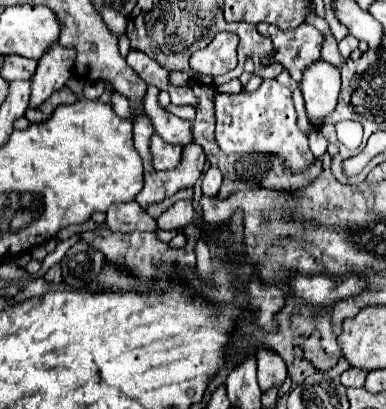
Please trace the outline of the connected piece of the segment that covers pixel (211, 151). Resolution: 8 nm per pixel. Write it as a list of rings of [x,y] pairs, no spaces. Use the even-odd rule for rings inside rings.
[[[197,112],[197,118],[193,122],[193,142],[197,142],[205,150],[207,158],[221,154],[213,134],[213,112]]]

